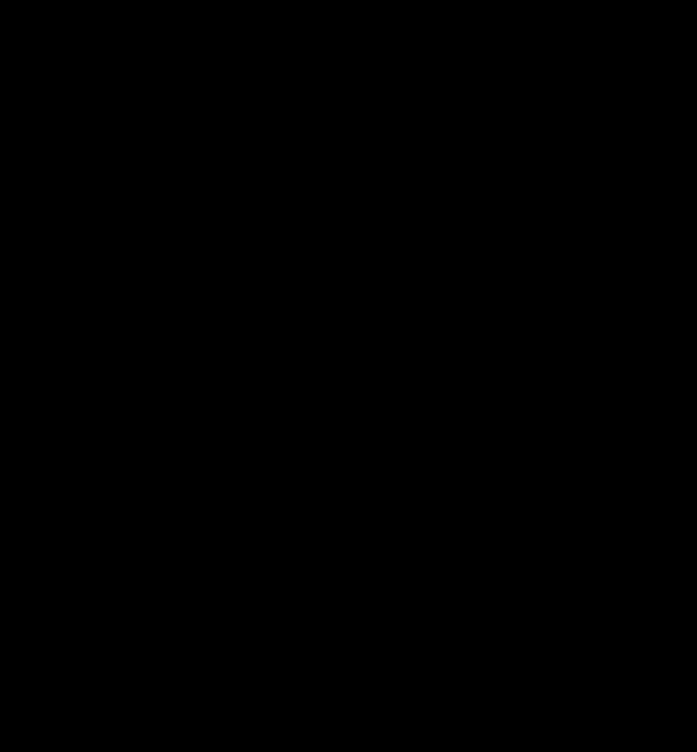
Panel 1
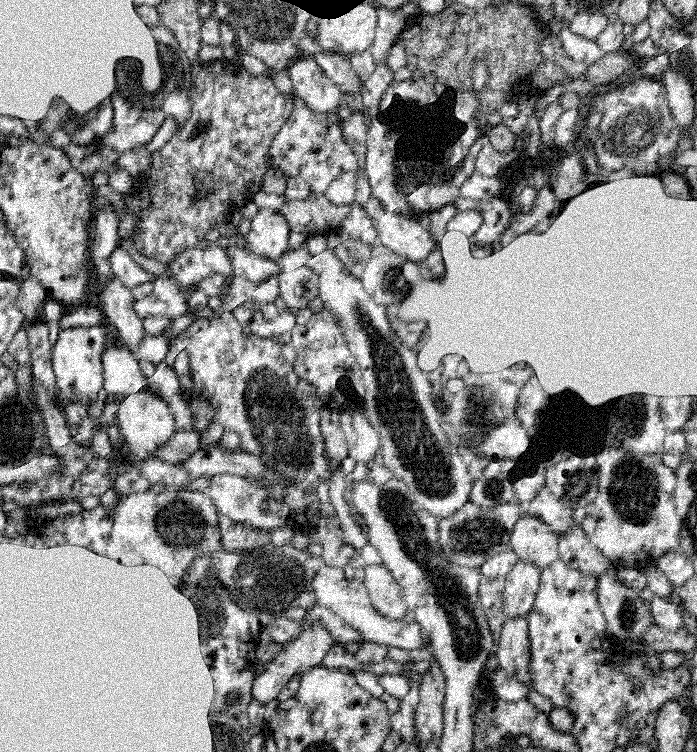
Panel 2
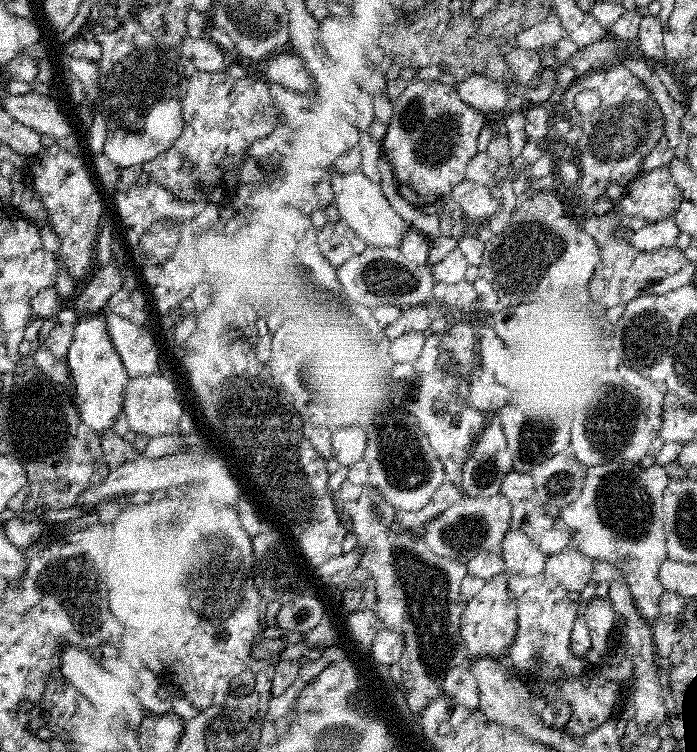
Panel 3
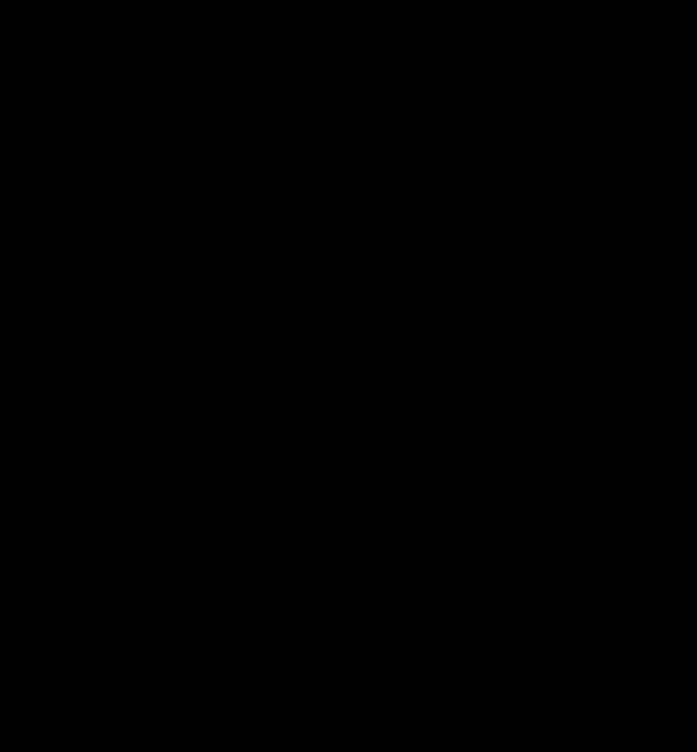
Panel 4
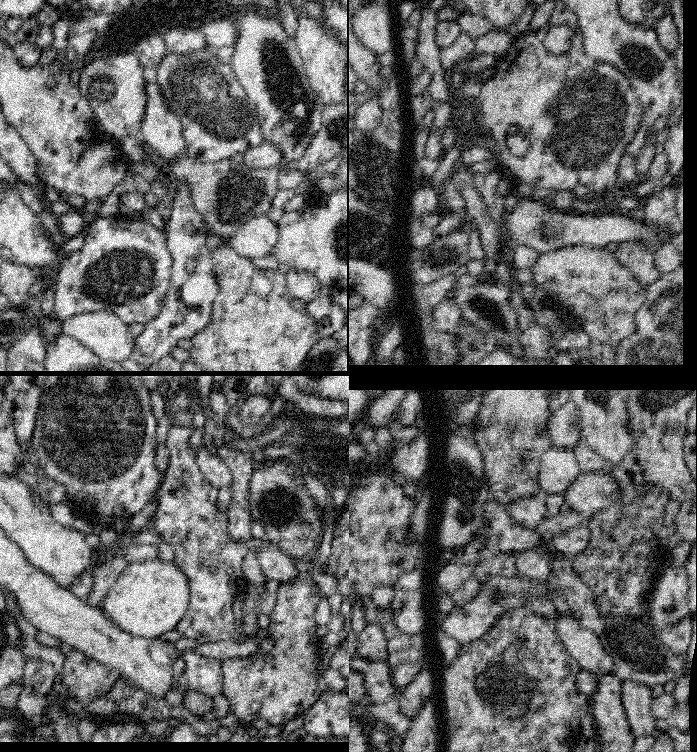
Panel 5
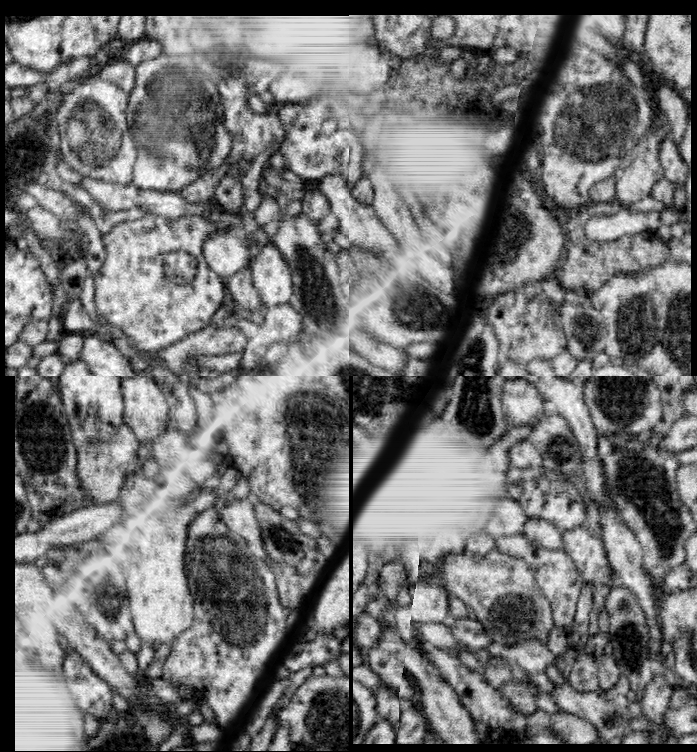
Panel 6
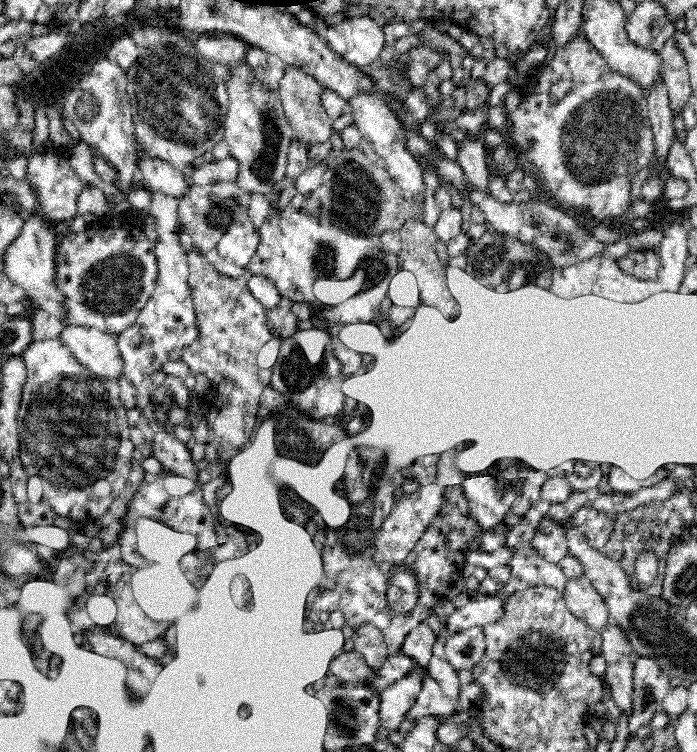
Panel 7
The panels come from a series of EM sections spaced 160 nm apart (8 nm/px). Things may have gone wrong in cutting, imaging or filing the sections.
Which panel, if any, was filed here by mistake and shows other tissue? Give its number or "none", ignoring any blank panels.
none

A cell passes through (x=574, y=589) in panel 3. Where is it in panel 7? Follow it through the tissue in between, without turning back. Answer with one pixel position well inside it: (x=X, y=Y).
(x=620, y=655)

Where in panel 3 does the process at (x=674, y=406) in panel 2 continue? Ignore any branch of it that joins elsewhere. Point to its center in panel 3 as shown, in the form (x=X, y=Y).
(x=678, y=424)

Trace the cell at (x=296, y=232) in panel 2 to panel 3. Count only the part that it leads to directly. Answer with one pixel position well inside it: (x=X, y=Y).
(x=312, y=192)

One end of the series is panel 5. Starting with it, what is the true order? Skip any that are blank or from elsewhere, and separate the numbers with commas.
5, 7, 6, 3, 2

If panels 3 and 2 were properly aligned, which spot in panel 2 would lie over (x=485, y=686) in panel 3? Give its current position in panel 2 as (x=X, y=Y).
(x=517, y=676)

